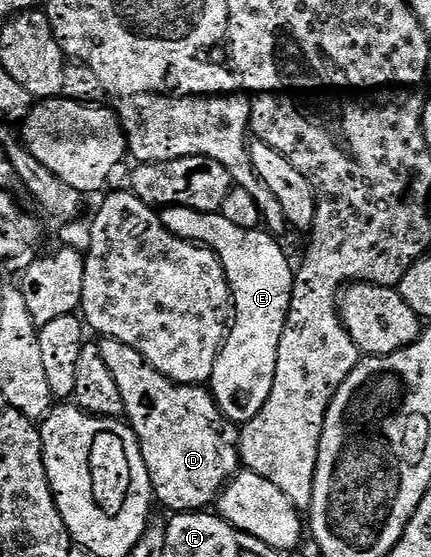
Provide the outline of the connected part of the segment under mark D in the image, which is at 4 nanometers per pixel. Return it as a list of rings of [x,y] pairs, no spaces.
[[[102,338],[97,345],[120,386],[125,419],[138,439],[155,501],[174,514],[209,509],[240,471],[239,429],[226,419],[205,387],[170,380],[124,342]]]

